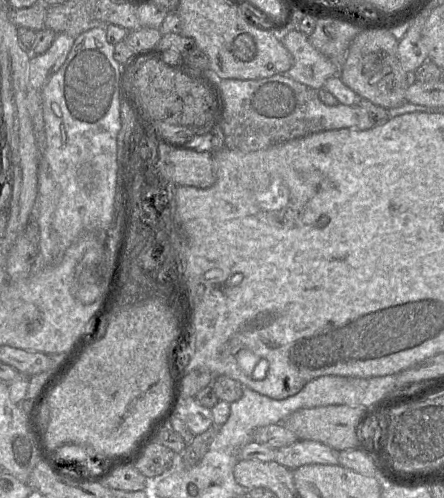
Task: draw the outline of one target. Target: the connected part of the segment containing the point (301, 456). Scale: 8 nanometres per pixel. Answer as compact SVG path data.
M298 440L279 448L275 462L291 470L309 464L339 465L339 452L318 441Z

